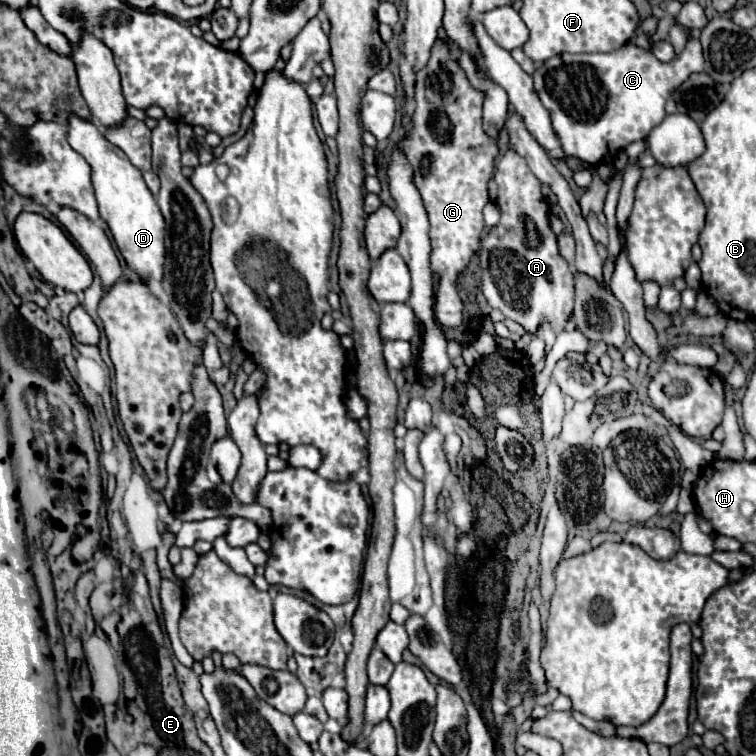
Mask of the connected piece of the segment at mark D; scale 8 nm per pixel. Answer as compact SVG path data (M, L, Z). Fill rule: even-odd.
M70 114L66 134L68 134L68 144L80 156L84 156L84 160L92 168L92 186L96 192L100 218L106 220L126 264L140 276L152 276L156 280L162 280L164 254L166 254L164 218L140 170L136 170L136 166L132 166L128 156L118 146L108 142L104 134L98 130L98 126L86 118Z

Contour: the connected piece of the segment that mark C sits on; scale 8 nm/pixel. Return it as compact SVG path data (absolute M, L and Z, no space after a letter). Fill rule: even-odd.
M690 38L684 52L674 58L670 64L662 64L656 60L652 52L638 48L628 42L622 48L608 54L560 54L546 60L534 72L534 90L542 102L542 106L552 116L554 132L560 136L562 148L566 156L576 156L588 164L606 162L610 164L620 150L636 140L646 140L650 130L658 126L666 112L664 104L668 96L694 72L704 70L704 54L700 46L700 38Z

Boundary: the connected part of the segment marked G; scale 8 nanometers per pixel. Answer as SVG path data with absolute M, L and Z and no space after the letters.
M438 40L428 66L416 76L414 128L404 142L404 152L414 168L414 184L422 194L430 218L430 268L440 276L434 314L448 328L460 326L464 318L456 280L480 248L484 230L482 208L488 202L488 180L492 178L494 158L498 154L496 142L482 130L482 102L484 96L470 86L458 62L450 58L448 44Z

